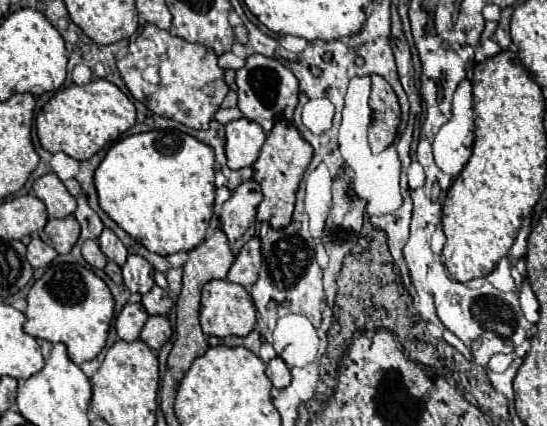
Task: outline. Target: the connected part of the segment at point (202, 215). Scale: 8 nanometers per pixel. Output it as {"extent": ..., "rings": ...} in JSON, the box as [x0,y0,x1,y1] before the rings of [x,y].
{"extent":[94,130,216,256],"rings":[[[152,130],[116,140],[100,166],[94,172],[94,184],[98,190],[100,208],[136,242],[150,252],[168,256],[174,252],[190,252],[206,234],[206,228],[214,216],[216,196],[215,155],[212,146],[184,134],[180,130]]]}

